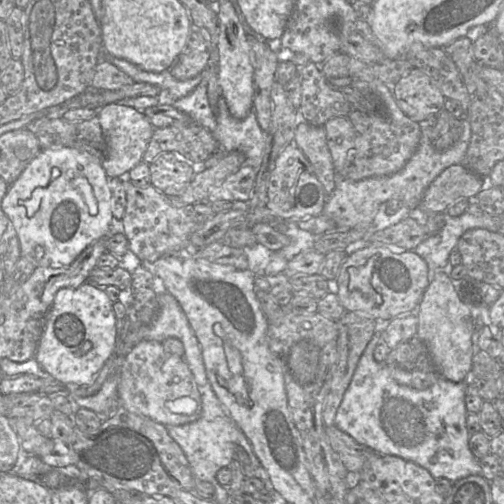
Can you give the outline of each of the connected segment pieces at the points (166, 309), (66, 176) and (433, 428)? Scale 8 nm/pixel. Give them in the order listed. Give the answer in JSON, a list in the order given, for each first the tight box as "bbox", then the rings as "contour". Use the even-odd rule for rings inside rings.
[{"bbox":[114,288,206,396],"contour":[[[159,288],[158,294],[155,298],[155,301],[158,306],[158,311],[155,318],[152,322],[145,326],[140,326],[139,328],[132,328],[130,324],[130,331],[127,336],[124,338],[122,345],[116,346],[116,339],[115,339],[115,348],[114,352],[118,355],[122,355],[126,357],[126,355],[141,341],[143,340],[154,340],[158,342],[163,342],[165,339],[168,338],[177,338],[179,339],[184,346],[184,359],[189,366],[196,385],[199,389],[199,393],[202,393],[205,396],[205,384],[206,384],[206,370],[202,356],[202,350],[200,343],[189,324],[187,316],[183,311],[182,307],[180,306],[179,302],[167,291]]]},{"bbox":[1,148,113,266],"contour":[[[75,148],[42,149],[17,180],[9,186],[1,207],[16,231],[21,256],[35,257],[36,254],[37,266],[68,266],[92,242],[106,238],[110,234],[113,221],[112,192],[110,178],[105,172],[102,161],[89,152]],[[86,202],[88,205],[97,206],[96,215],[90,214]]]},{"bbox":[335,324,482,482],"contour":[[[376,324],[376,333],[366,346],[358,362],[352,380],[337,410],[335,426],[354,438],[359,444],[371,448],[374,452],[395,455],[412,461],[427,469],[435,478],[446,478],[452,482],[471,476],[482,475],[480,461],[469,448],[470,434],[466,427],[468,410],[465,396],[469,379],[452,382],[443,377],[425,390],[417,390],[399,384],[391,376],[387,364],[374,359],[374,349],[382,341],[382,333],[387,325]]]}]

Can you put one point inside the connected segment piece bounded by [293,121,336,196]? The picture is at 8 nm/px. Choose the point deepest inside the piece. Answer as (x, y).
(311, 140)

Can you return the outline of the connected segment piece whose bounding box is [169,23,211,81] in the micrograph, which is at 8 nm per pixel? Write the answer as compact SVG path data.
M192 23L183 51L169 68L171 75L180 81L194 78L206 68L210 52L210 32Z

